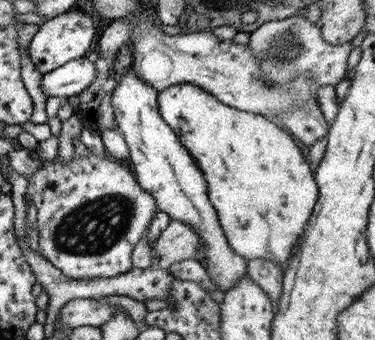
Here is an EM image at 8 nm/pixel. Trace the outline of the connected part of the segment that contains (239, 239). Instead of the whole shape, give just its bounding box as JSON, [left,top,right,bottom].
[157,83,319,266]

